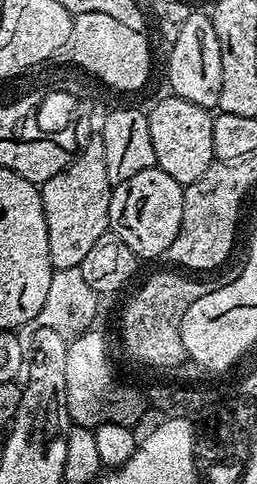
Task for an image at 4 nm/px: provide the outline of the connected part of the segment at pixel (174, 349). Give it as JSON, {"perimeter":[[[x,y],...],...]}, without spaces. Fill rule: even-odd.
{"perimeter":[[[175,269],[160,270],[152,274],[132,294],[132,299],[124,306],[124,315],[120,318],[120,330],[124,333],[124,346],[140,362],[148,366],[182,365],[189,359],[186,348],[182,344],[182,316],[186,316],[186,308],[194,304],[196,294],[192,294],[192,286],[196,286],[196,276],[191,282],[184,282],[187,273]]]}

